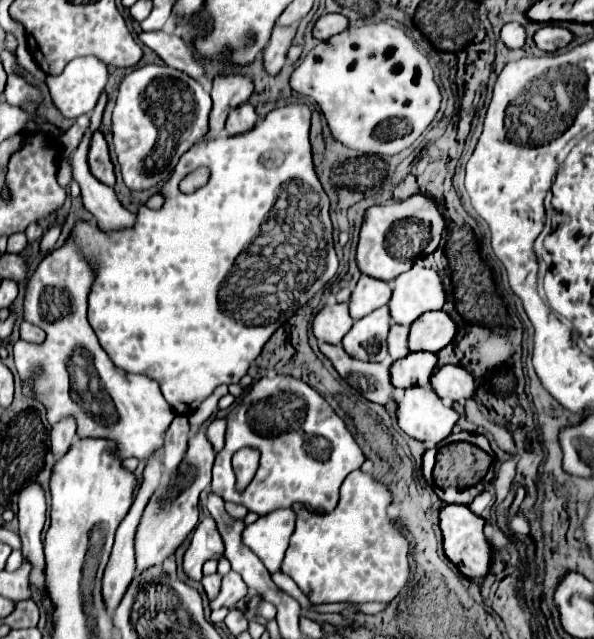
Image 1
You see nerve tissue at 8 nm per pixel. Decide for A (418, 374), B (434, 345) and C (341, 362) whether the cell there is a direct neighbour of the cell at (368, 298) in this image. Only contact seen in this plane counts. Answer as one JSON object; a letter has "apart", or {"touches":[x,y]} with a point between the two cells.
{"A":"apart","B":"apart","C":"apart"}

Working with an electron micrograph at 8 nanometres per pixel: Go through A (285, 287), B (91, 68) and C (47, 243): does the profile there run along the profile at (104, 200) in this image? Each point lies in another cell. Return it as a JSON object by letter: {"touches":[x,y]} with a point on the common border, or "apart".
{"A":{"touches":[118,228]},"B":{"touches":[96,101]},"C":"apart"}

